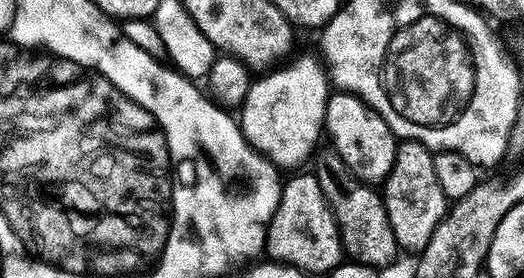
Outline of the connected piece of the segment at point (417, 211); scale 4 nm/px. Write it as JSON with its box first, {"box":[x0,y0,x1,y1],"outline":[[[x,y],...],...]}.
{"box":[382,140,448,253],"outline":[[[412,140],[399,142],[396,146],[395,163],[384,180],[382,194],[397,246],[403,250],[410,249],[412,253],[423,251],[448,208],[448,200],[435,176],[433,152]]]}

